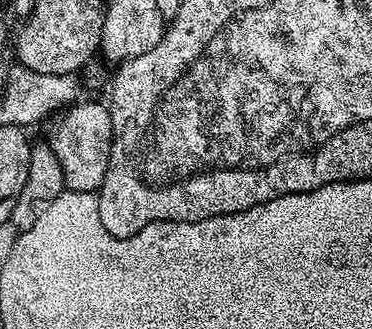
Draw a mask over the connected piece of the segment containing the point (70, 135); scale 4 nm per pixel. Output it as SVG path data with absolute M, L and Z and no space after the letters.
M81 100L61 115L62 118L54 124L53 131L47 137L47 143L62 168L65 190L96 194L103 184L103 176L107 176L107 164L111 160L113 129L109 107L104 101Z

